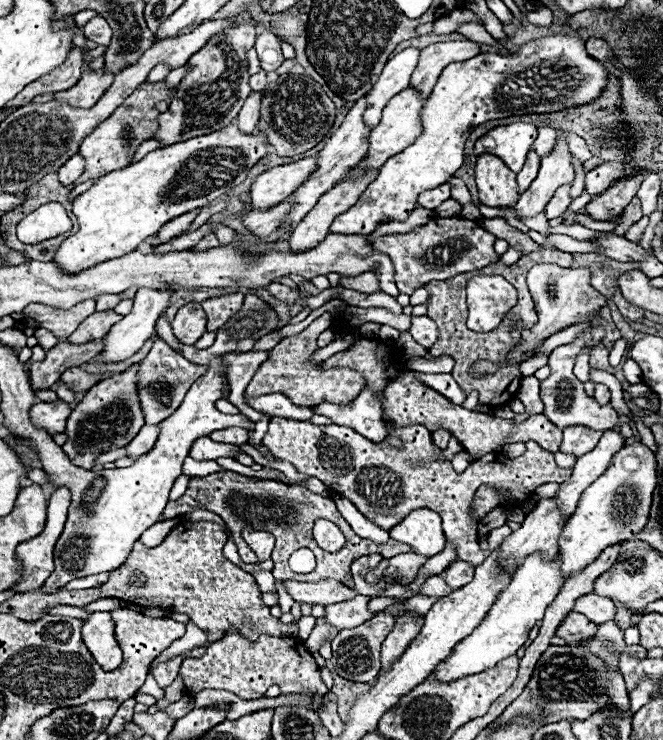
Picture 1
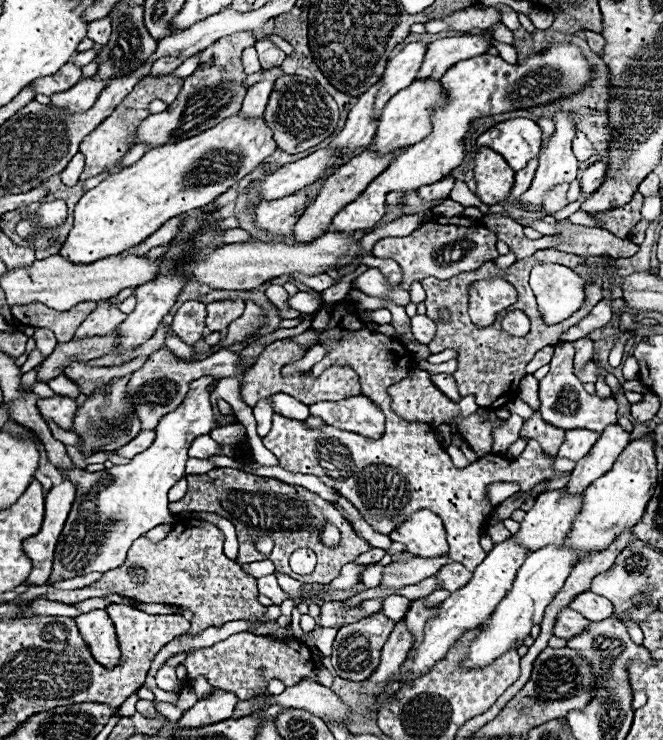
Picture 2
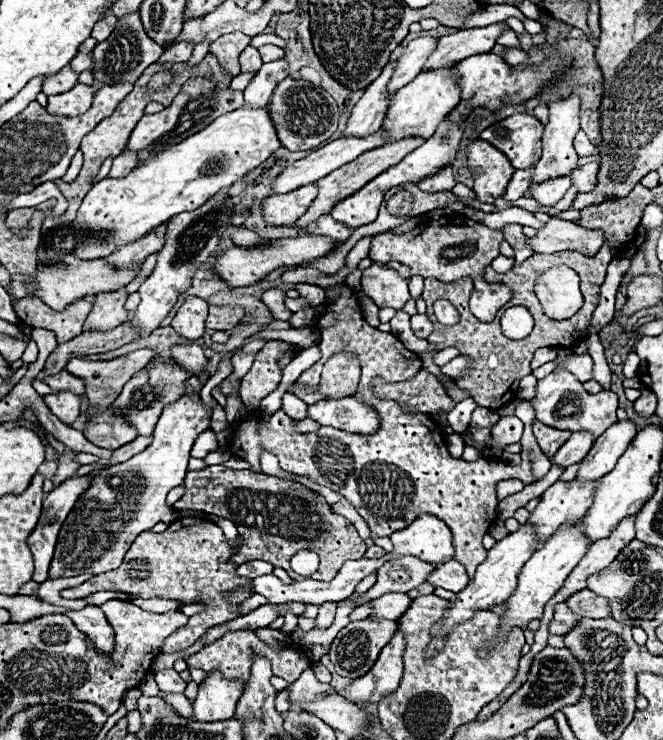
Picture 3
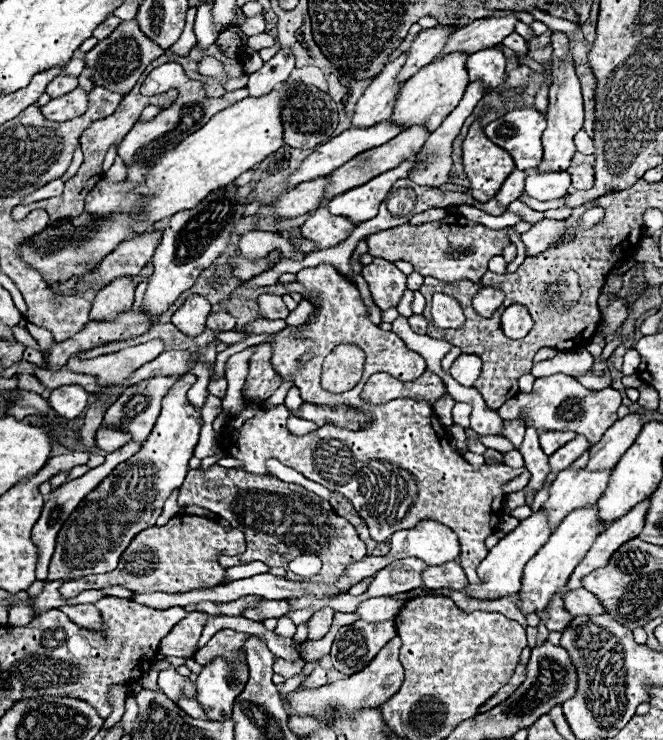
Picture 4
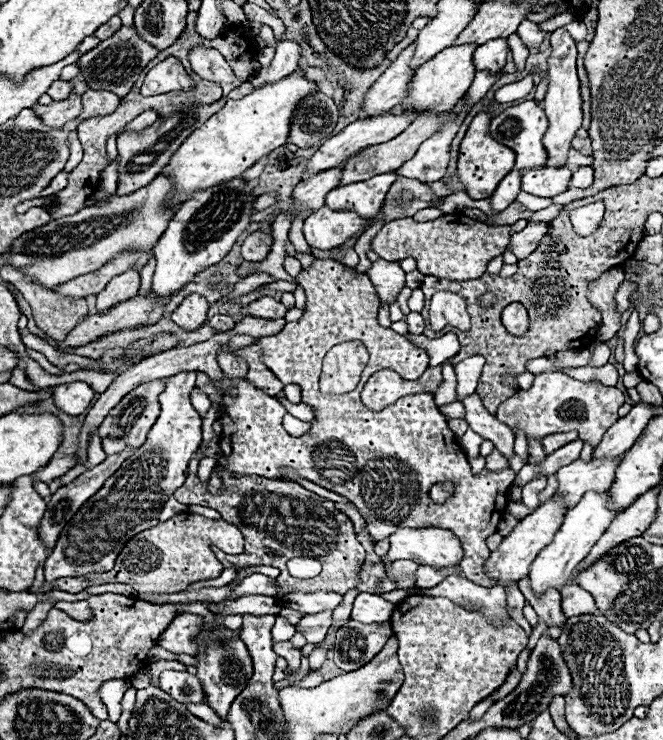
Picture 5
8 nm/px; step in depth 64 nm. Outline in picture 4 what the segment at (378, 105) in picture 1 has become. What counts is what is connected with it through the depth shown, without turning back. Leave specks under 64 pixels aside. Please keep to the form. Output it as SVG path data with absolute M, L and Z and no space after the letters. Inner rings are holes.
M436 26L436 28L422 30L416 36L416 40L410 44L406 64L402 66L400 74L396 76L396 82L398 84L406 82L420 68L424 68L424 64L430 64L434 60L434 56L440 52L440 48L444 48L444 40L448 40L452 30L456 30L456 26Z

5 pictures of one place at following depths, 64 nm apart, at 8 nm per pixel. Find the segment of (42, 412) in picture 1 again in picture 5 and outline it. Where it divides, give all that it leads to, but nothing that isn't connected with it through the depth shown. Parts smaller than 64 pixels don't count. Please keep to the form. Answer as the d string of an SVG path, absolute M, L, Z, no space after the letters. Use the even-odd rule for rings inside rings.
M72 382L72 384L62 384L54 390L52 394L54 404L70 414L70 416L80 416L84 412L84 408L90 406L92 398L94 398L94 390L88 388L88 384L84 382Z

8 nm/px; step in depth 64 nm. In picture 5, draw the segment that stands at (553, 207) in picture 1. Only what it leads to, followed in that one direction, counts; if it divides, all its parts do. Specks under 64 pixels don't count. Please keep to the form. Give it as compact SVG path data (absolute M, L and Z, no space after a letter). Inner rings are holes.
M564 168L526 170L522 176L522 190L540 198L554 198L568 190L572 172Z

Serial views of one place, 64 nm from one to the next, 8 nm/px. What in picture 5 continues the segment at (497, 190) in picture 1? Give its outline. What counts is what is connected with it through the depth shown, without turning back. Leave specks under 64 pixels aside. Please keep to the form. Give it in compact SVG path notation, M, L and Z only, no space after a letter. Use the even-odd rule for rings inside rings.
M480 112L468 126L468 132L460 144L460 156L458 156L458 176L466 184L466 192L474 200L484 200L490 198L492 192L496 190L496 184L514 170L514 152L510 148L504 148L492 136L488 136L488 124L490 124L490 114Z

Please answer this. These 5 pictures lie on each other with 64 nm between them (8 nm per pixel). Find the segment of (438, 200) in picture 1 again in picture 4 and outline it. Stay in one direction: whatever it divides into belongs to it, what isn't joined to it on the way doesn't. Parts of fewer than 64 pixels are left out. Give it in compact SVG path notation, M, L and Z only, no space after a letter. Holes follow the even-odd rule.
M472 82L472 84L468 86L468 90L466 90L464 98L460 100L460 104L448 114L448 118L442 122L442 126L440 126L436 132L432 132L432 134L428 136L428 140L426 140L422 152L420 152L420 158L422 158L422 160L418 162L418 166L416 166L416 168L412 170L412 174L408 176L410 180L416 180L416 184L428 186L428 188L440 188L440 186L444 186L444 184L450 182L450 176L448 176L448 174L450 174L450 168L452 168L452 158L450 158L450 154L452 154L452 142L454 142L454 138L458 136L458 132L460 132L464 120L472 114L474 106L478 104L480 98L482 98L482 84L480 84L480 82Z

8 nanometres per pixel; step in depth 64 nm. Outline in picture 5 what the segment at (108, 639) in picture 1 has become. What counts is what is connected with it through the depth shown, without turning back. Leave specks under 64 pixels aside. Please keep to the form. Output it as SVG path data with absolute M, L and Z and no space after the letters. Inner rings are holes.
M82 600L82 602L56 602L56 608L60 608L62 612L66 612L68 616L72 616L74 620L84 620L84 622L88 622L90 618L92 618L92 610L90 610L90 606L88 606L88 602L86 600Z

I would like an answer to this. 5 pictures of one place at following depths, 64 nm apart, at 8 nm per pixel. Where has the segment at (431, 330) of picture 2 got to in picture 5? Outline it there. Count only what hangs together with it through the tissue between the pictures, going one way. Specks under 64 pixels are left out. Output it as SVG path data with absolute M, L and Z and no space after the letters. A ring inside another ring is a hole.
M410 312L404 320L408 322L410 334L422 334L424 332L424 318L418 312Z

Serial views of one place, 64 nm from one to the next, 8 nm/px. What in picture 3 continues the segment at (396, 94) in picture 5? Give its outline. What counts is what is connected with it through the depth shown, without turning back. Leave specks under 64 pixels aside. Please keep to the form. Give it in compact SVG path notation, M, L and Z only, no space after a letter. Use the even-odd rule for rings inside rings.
M390 62L384 72L366 88L364 96L358 100L358 104L352 108L352 114L348 118L348 126L342 136L356 136L366 138L382 126L384 112L388 108L388 96L386 96L386 84L392 76L394 62Z

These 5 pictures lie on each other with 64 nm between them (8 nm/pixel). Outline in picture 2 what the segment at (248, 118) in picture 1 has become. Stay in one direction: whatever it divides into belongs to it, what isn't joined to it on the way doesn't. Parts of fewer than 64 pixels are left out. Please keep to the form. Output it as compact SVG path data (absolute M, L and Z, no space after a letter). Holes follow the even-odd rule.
M272 68L272 70L264 70L262 72L262 82L258 82L256 86L250 86L246 98L244 98L244 106L240 110L240 114L244 118L252 116L258 118L264 112L264 104L268 102L268 92L272 92L272 80L276 80L276 76L280 76L282 70L280 68Z

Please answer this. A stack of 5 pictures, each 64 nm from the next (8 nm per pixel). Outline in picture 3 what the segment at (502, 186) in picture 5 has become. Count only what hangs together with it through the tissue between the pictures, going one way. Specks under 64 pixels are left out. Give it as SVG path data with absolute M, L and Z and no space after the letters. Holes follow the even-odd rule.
M534 166L526 168L526 170L516 170L508 188L506 188L506 194L504 194L504 200L518 200L522 198L526 192L528 192L528 186L530 186L530 178L532 178L532 170Z

